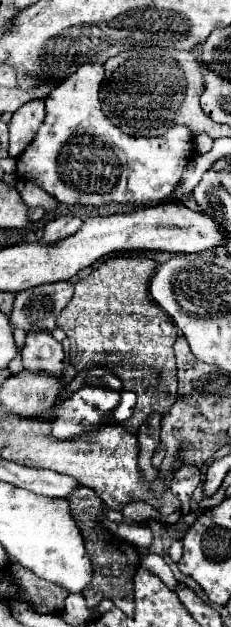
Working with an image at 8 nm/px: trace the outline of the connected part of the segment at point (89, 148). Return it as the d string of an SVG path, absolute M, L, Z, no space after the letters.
M98 62L82 64L74 74L70 74L60 86L56 86L46 102L46 118L24 150L24 154L16 160L16 172L24 180L36 182L42 190L54 196L60 204L82 204L82 206L102 206L108 202L118 204L134 204L134 206L150 206L158 204L172 196L174 188L182 178L184 166L194 156L194 136L186 126L172 126L166 134L156 138L136 138L124 134L118 126L114 126L100 108L98 92L104 80L104 68Z

